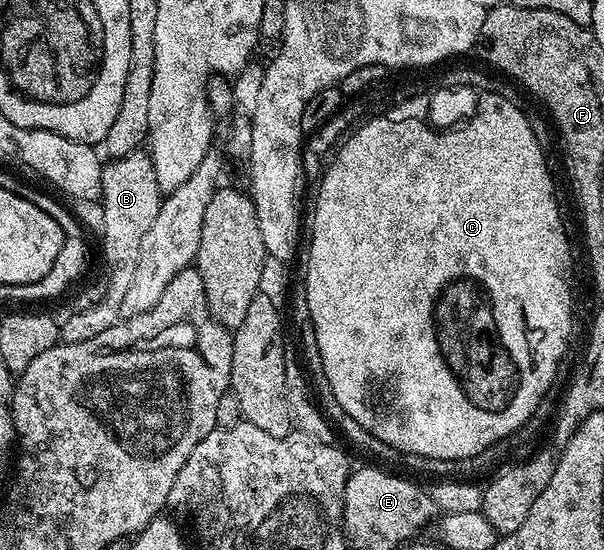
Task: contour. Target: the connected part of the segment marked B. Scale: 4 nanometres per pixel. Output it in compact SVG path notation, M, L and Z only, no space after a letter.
M144 148L135 150L131 155L114 157L101 171L101 196L103 207L103 231L99 235L101 249L105 252L105 269L109 282L103 299L87 310L70 312L70 317L60 322L59 337L64 343L83 343L83 339L95 339L99 331L107 331L107 327L116 325L122 320L123 298L131 287L131 279L135 275L135 266L139 260L139 247L143 244L143 235L151 223L155 223L155 215L159 215L163 194L155 179L153 160Z

